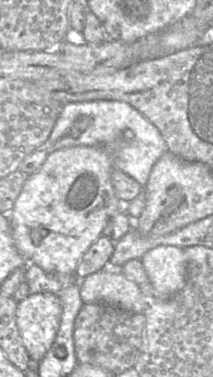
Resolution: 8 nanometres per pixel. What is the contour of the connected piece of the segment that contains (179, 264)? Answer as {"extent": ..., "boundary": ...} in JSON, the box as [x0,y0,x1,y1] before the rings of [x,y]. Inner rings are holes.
{"extent":[141,246,187,300],"boundary":[[[157,246],[144,254],[141,263],[158,299],[168,300],[185,287],[187,266],[182,248]]]}

